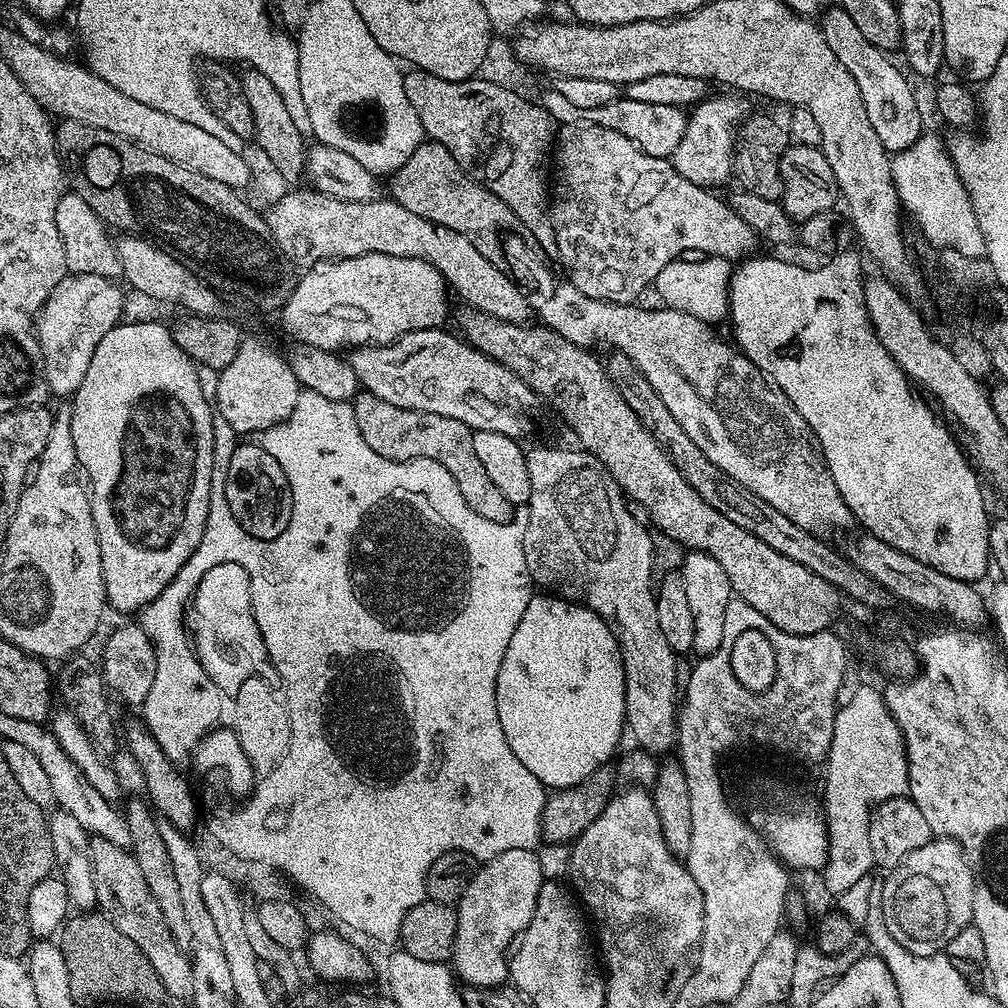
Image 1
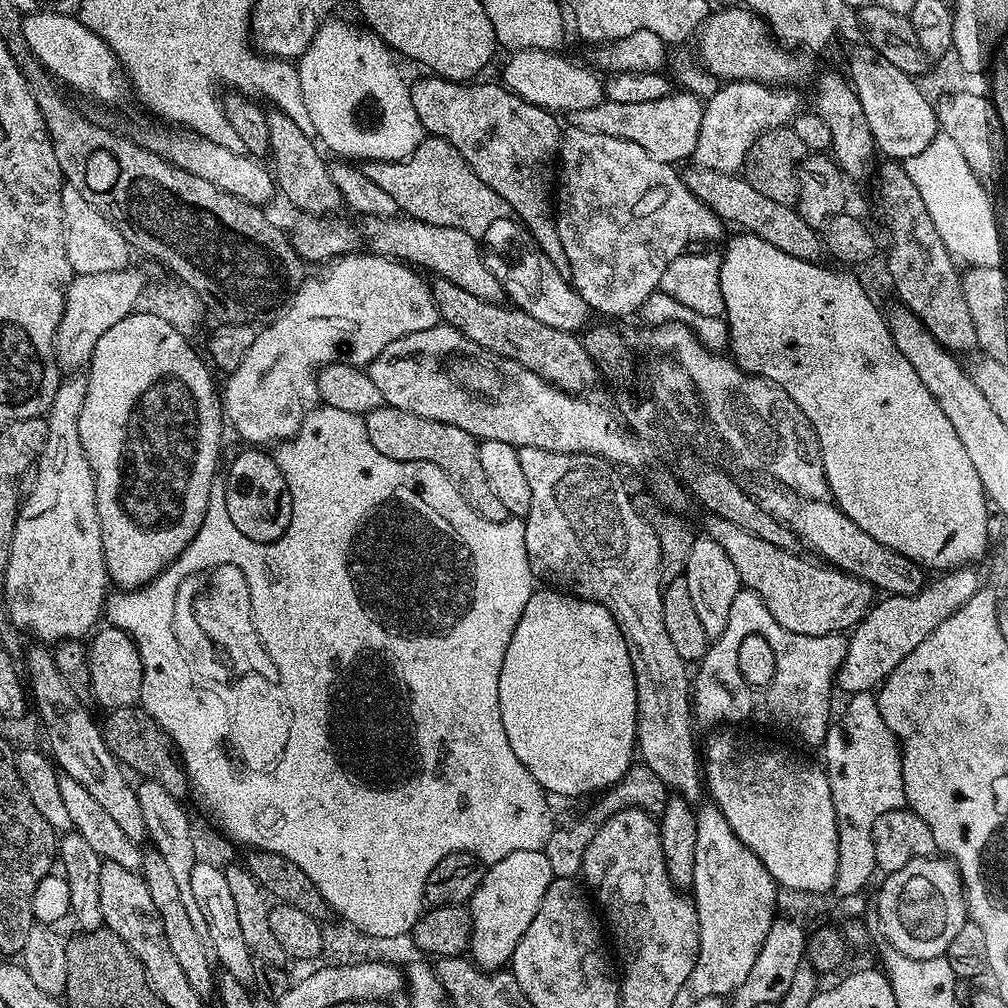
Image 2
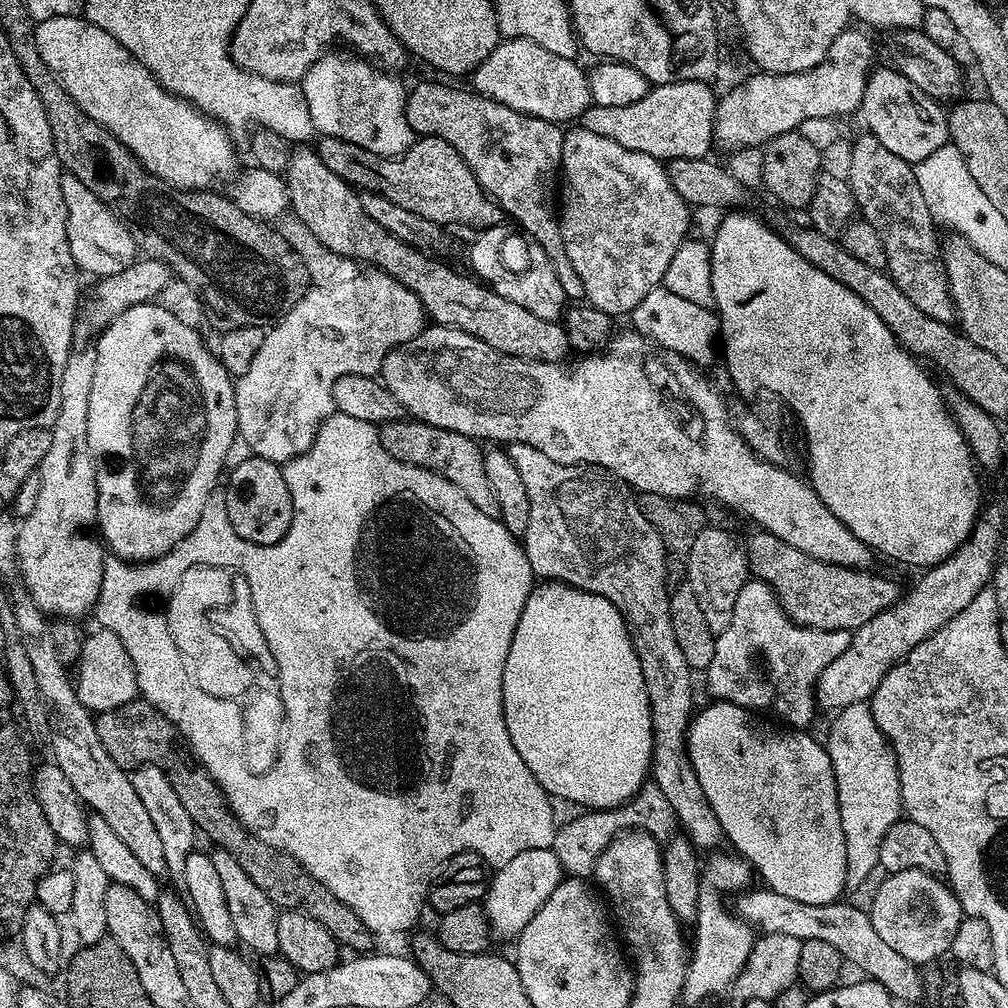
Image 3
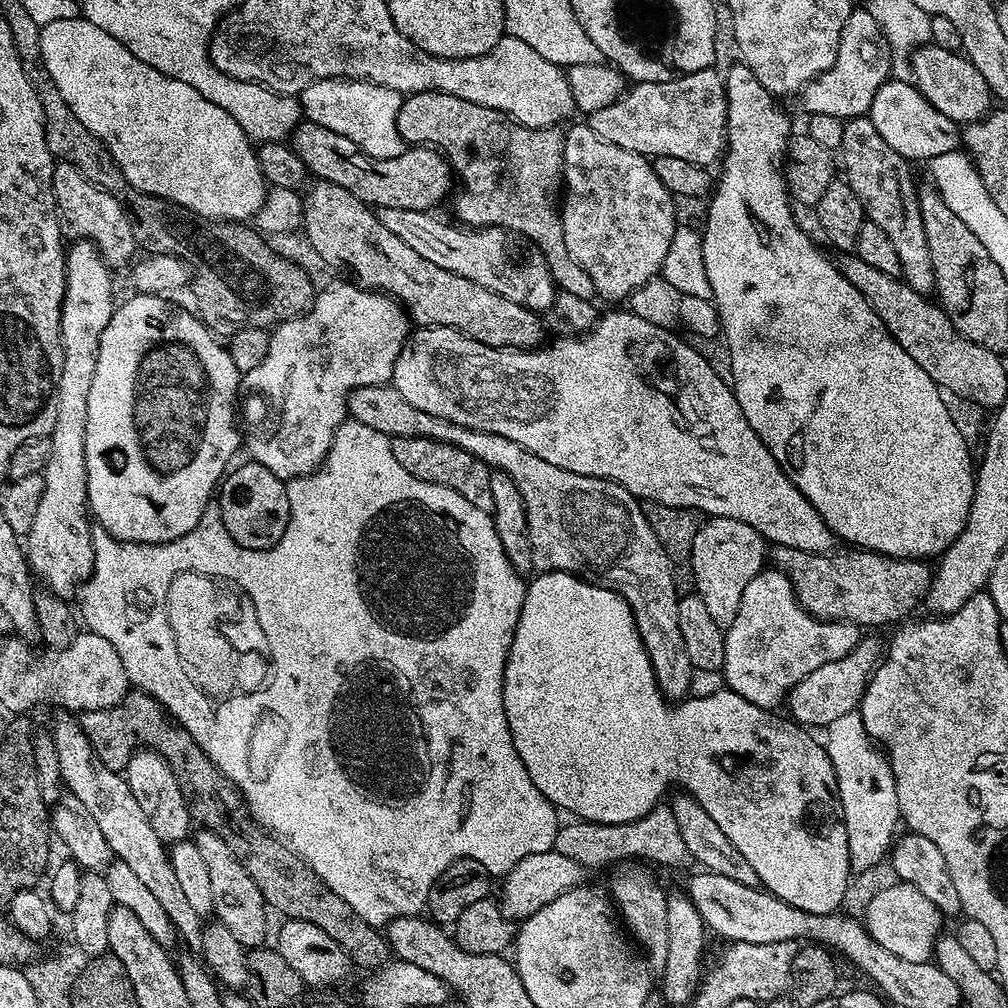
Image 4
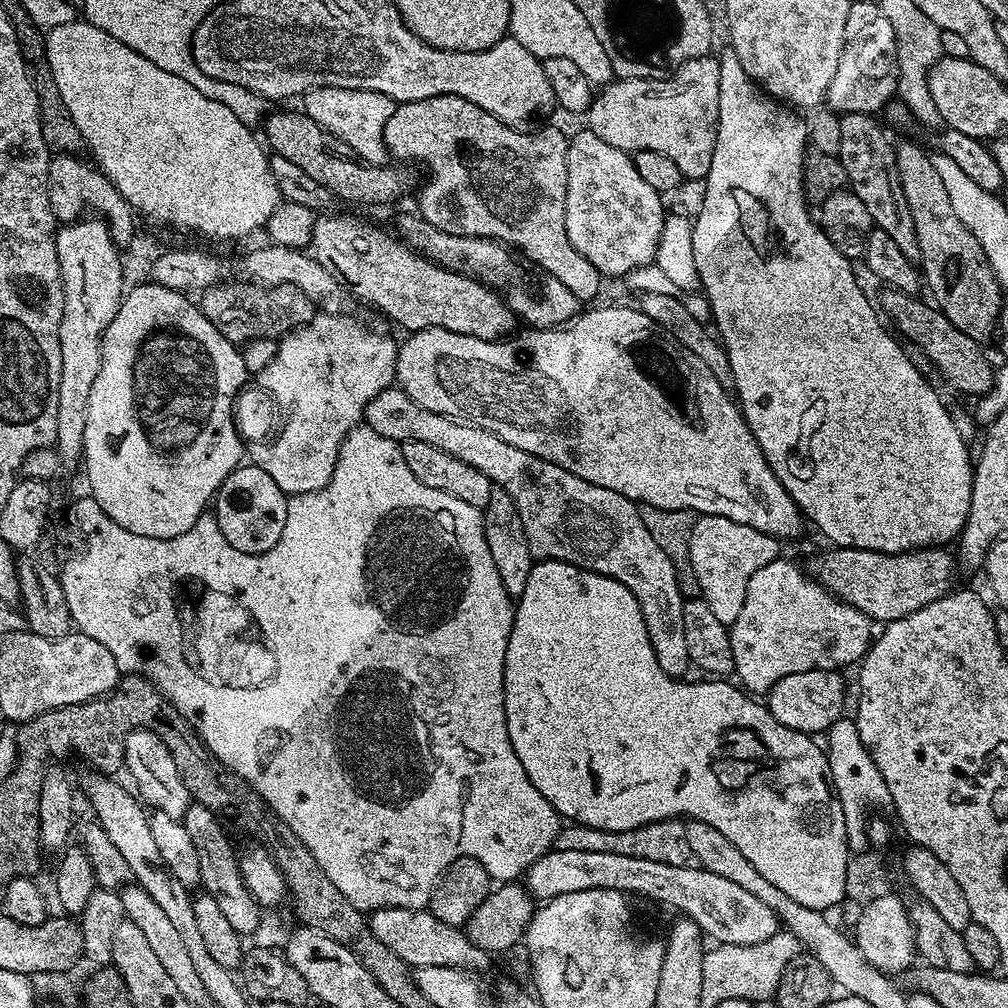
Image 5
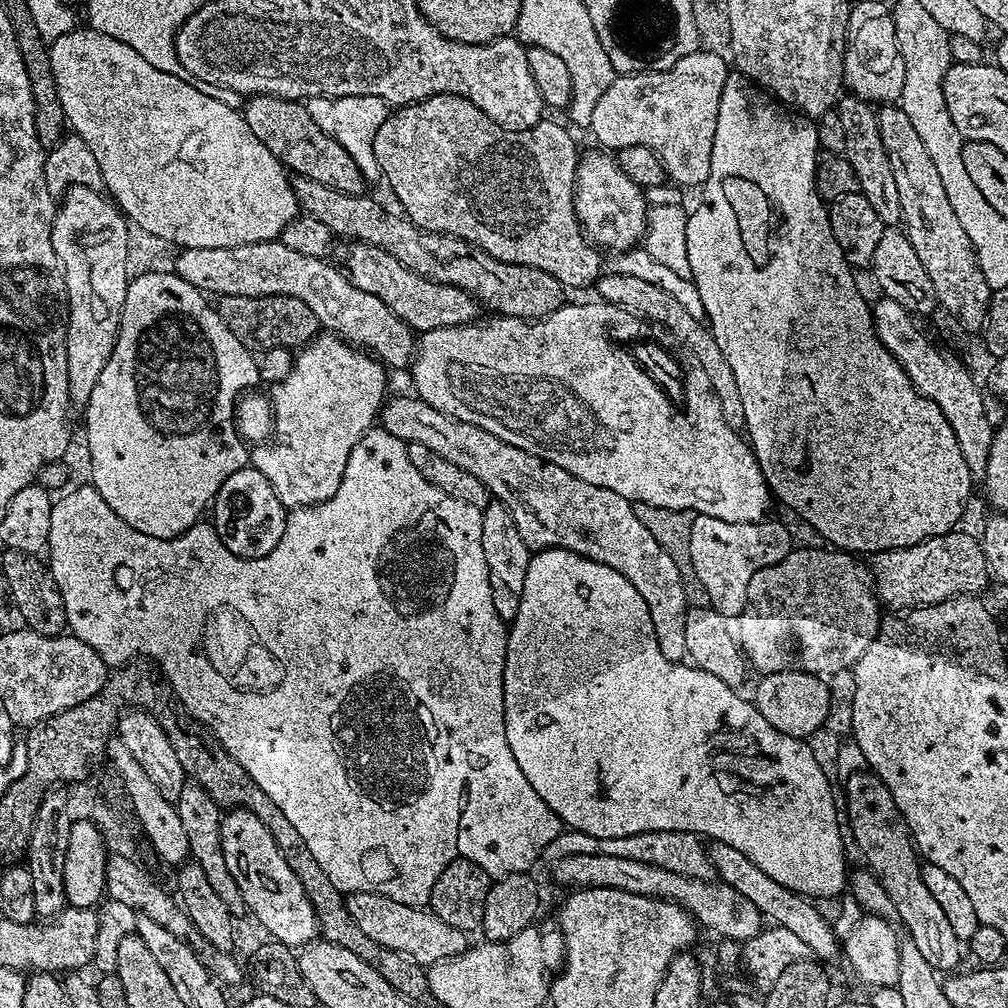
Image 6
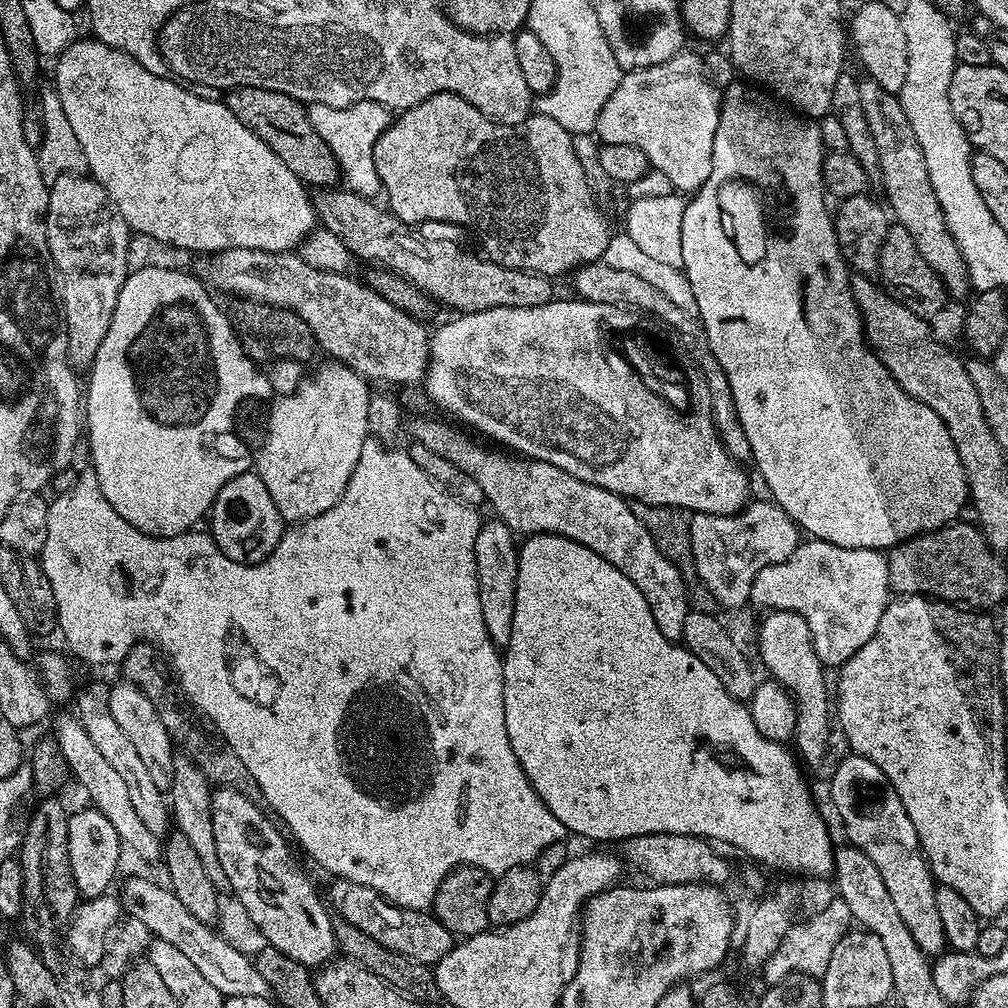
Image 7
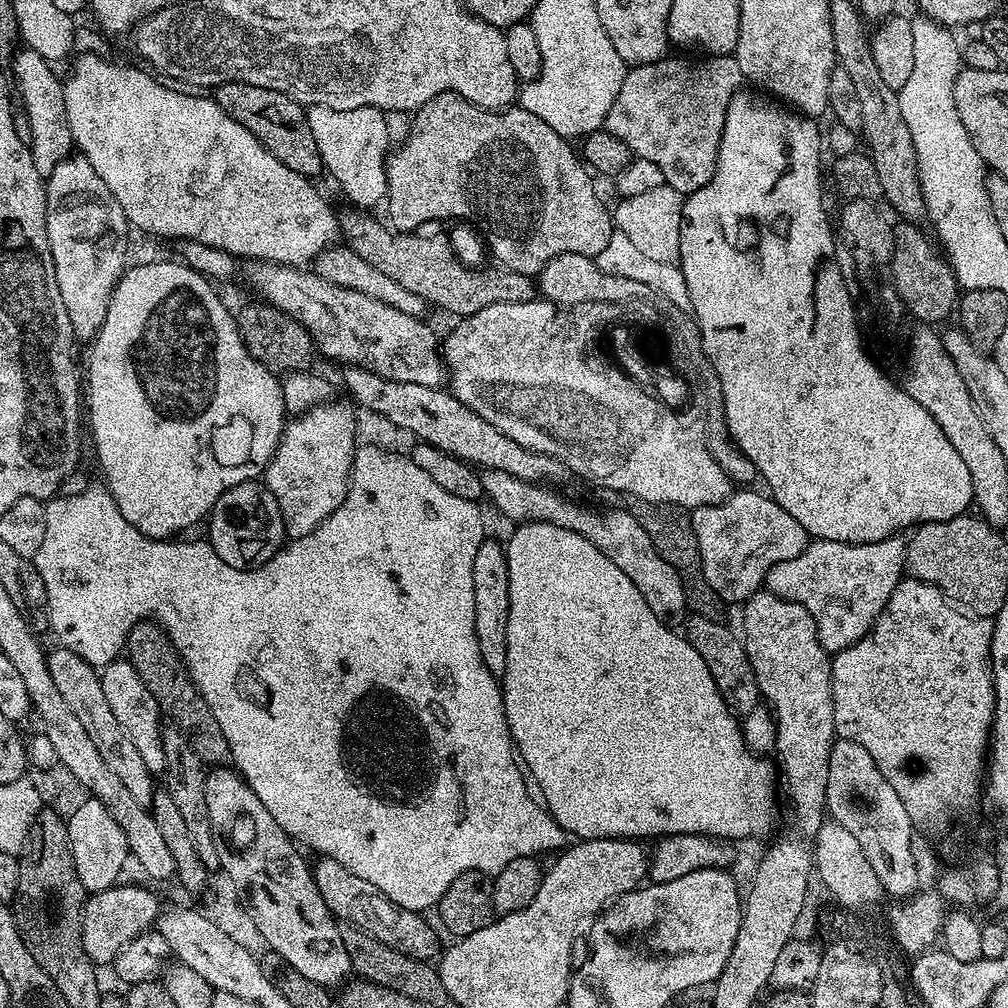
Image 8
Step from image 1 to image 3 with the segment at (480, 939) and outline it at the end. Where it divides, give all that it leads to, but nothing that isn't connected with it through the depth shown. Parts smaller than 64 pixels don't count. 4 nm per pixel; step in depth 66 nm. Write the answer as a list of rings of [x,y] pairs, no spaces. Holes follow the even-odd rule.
[[[551,848],[538,850],[522,850],[510,862],[499,865],[491,873],[488,881],[488,890],[484,893],[482,907],[486,923],[493,937],[501,936],[502,939],[511,941],[520,935],[520,931],[542,910],[542,902],[554,894],[554,890],[565,879],[564,867],[558,862]]]

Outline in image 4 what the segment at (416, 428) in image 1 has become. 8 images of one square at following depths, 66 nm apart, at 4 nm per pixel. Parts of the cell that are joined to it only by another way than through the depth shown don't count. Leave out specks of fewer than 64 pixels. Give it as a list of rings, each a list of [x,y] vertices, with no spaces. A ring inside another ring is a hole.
[[[394,436],[391,437],[391,442],[394,458],[405,470],[410,470],[410,474],[414,474],[414,478],[422,478],[426,482],[434,482],[438,486],[446,486],[450,490],[462,494],[462,498],[466,498],[466,502],[471,502],[474,506],[478,506],[478,510],[491,513],[494,506],[494,494],[490,491],[490,474],[493,469],[489,468],[486,462],[474,458],[474,454],[470,454],[458,446],[447,444],[446,442],[438,442],[430,438],[402,438],[401,436]]]

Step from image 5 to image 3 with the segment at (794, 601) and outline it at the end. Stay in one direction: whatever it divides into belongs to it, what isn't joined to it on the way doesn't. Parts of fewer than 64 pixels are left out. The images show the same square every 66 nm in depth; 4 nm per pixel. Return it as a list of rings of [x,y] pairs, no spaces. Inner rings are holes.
[[[749,578],[742,590],[738,590],[738,602],[734,602],[734,618],[730,618],[730,626],[726,626],[726,630],[722,630],[716,637],[714,659],[706,669],[708,688],[716,700],[728,700],[731,704],[756,714],[773,712],[778,719],[788,723],[785,725],[796,730],[808,730],[813,727],[812,719],[818,713],[818,678],[822,670],[826,670],[826,666],[830,666],[830,662],[834,662],[834,658],[838,658],[838,654],[842,654],[842,650],[850,646],[851,641],[852,632],[846,630],[818,630],[795,624],[782,610],[772,587],[761,580]]]

